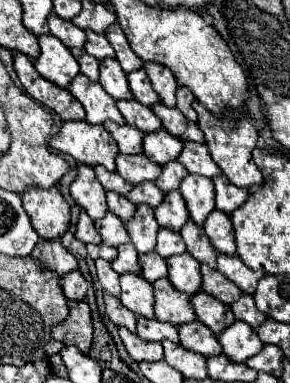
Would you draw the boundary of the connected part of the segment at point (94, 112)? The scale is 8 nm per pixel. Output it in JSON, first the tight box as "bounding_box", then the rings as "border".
{"bounding_box":[68,73,126,125],"border":[[[78,73],[70,83],[68,91],[84,105],[88,123],[92,125],[102,125],[106,121],[114,121],[118,125],[126,123],[116,107],[116,101],[102,89],[100,83],[90,81],[86,75]]]}

